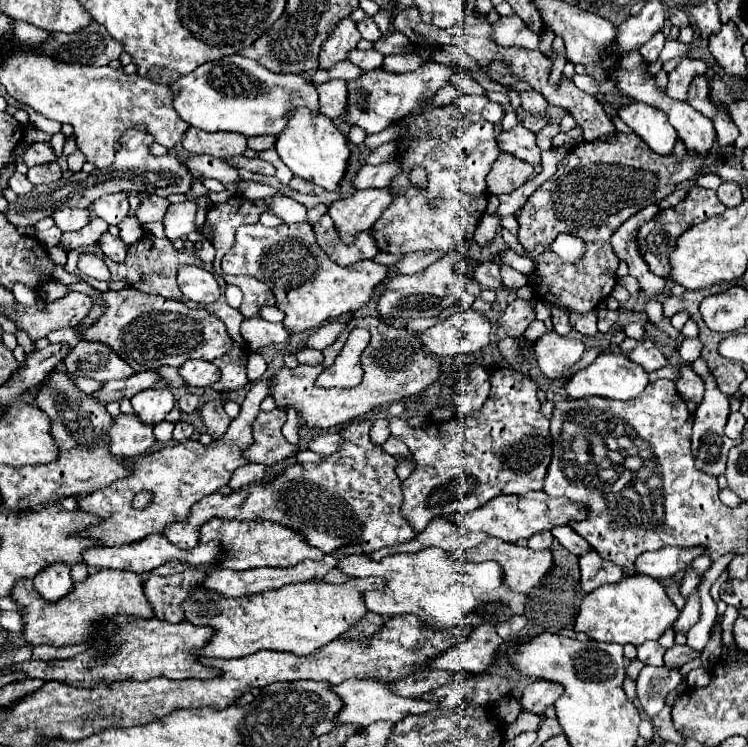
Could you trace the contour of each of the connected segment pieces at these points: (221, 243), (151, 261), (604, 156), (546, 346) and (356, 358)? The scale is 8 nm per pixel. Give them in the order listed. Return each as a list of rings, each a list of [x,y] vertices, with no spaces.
[[[242,194],[232,196],[224,204],[216,204],[208,210],[206,224],[214,230],[214,248],[216,248],[216,258],[214,258],[214,270],[222,274],[220,270],[220,260],[222,256],[232,248],[234,244],[234,234],[240,224],[250,224],[258,222],[262,212],[270,210],[270,200],[250,200]]]
[[[148,230],[144,232],[144,236],[128,246],[126,252],[126,260],[122,264],[116,264],[110,258],[104,258],[106,265],[112,272],[112,280],[126,280],[126,286],[134,286],[140,292],[148,292],[148,294],[160,294],[164,298],[174,298],[174,300],[182,300],[188,307],[198,307],[190,300],[184,298],[184,294],[180,292],[180,288],[176,286],[176,272],[180,264],[196,264],[196,256],[190,256],[186,252],[180,252],[172,246],[170,240],[166,238],[156,238],[154,234],[150,234]]]
[[[618,134],[618,138],[614,142],[582,142],[578,146],[574,146],[566,158],[562,158],[558,162],[558,170],[552,178],[548,178],[540,188],[536,188],[524,208],[518,214],[518,224],[520,224],[520,234],[518,234],[518,242],[522,244],[524,252],[532,252],[536,244],[552,244],[556,240],[558,234],[572,234],[576,238],[580,238],[586,244],[586,252],[582,256],[582,262],[578,264],[564,264],[562,260],[554,254],[554,252],[546,252],[542,256],[532,258],[534,262],[534,294],[538,298],[542,298],[544,302],[558,306],[558,308],[566,308],[566,310],[574,310],[574,312],[590,312],[594,310],[602,300],[606,300],[612,292],[612,288],[616,286],[616,268],[618,268],[618,256],[612,252],[610,246],[610,236],[614,234],[614,230],[626,222],[626,218],[634,216],[638,210],[656,204],[658,200],[666,198],[668,194],[672,194],[676,190],[678,184],[686,182],[686,180],[694,180],[698,176],[698,170],[704,166],[712,166],[718,154],[718,144],[714,144],[714,148],[710,150],[708,156],[696,156],[696,154],[686,154],[684,160],[676,160],[674,156],[658,156],[654,154],[646,142],[636,136],[636,134]]]
[[[546,332],[534,344],[538,368],[548,378],[562,378],[564,372],[582,358],[584,350],[584,342],[558,336],[556,332]]]
[[[354,328],[344,344],[344,350],[340,356],[336,356],[336,362],[318,376],[317,386],[323,388],[354,388],[362,382],[362,368],[360,368],[360,356],[364,348],[370,342],[370,332],[362,328]]]

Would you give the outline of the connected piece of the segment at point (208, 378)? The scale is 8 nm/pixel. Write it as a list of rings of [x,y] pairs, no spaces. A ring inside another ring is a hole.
[[[188,360],[178,372],[190,388],[206,388],[220,380],[220,370],[212,362],[204,360]]]

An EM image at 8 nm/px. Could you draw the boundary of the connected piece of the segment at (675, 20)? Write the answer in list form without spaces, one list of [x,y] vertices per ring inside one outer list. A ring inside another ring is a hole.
[[[670,8],[668,10],[668,18],[670,18],[670,22],[674,24],[674,26],[678,26],[678,28],[682,28],[682,26],[690,26],[690,20],[688,20],[688,16],[680,10],[680,8]]]

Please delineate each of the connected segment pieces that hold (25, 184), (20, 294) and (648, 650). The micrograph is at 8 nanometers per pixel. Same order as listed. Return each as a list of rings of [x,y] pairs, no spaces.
[[[14,172],[12,174],[12,178],[8,180],[8,186],[18,194],[18,196],[22,196],[22,194],[28,194],[34,186],[28,182],[28,178],[24,176],[24,174],[20,174],[20,172]]]
[[[20,282],[12,286],[12,294],[14,294],[14,298],[18,298],[18,302],[22,302],[22,304],[36,304],[36,302],[38,302],[38,306],[44,306],[44,300],[40,300],[40,298],[34,294],[32,288],[28,288],[28,286],[20,284]]]
[[[644,642],[642,646],[638,646],[638,660],[648,664],[648,666],[664,666],[664,648],[658,642]]]

